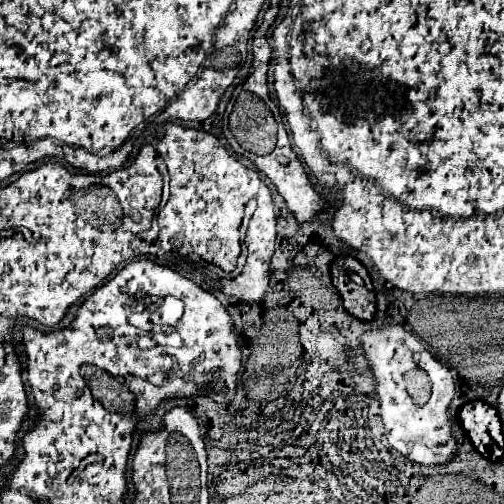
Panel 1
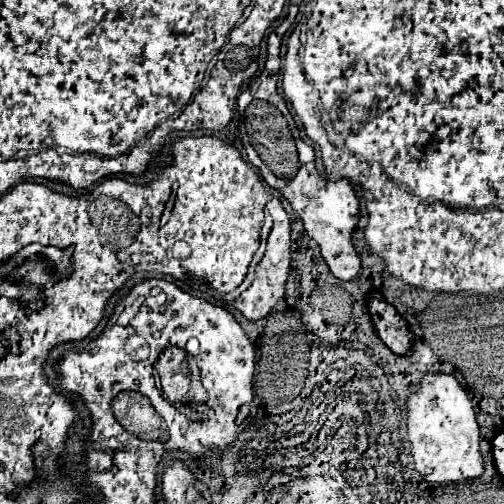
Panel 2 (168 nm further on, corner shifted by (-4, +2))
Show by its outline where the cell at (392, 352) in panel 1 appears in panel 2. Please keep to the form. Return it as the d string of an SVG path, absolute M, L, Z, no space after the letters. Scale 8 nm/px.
M427 372L423 380L411 390L405 398L403 406L407 414L407 434L411 442L411 456L415 460L415 470L433 484L451 484L477 478L483 472L483 458L479 452L479 426L475 420L475 412L465 388L453 374L445 372Z

